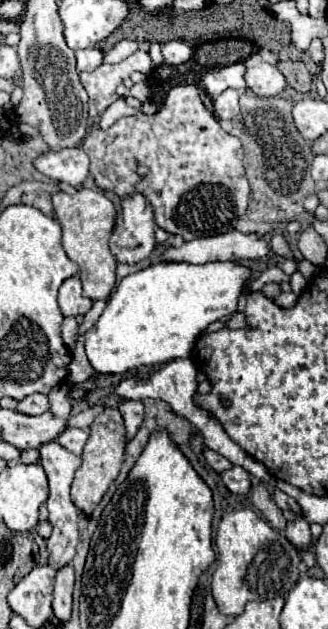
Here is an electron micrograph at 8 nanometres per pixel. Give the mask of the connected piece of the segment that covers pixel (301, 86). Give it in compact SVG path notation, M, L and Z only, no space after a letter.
M280 62L278 64L280 72L286 76L286 82L298 92L298 94L308 94L312 86L312 76L306 70L302 62Z

